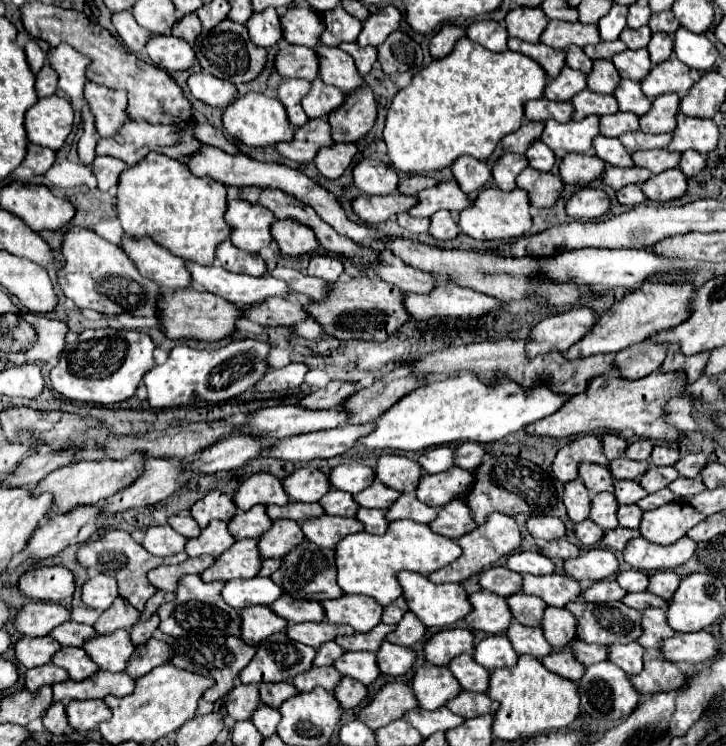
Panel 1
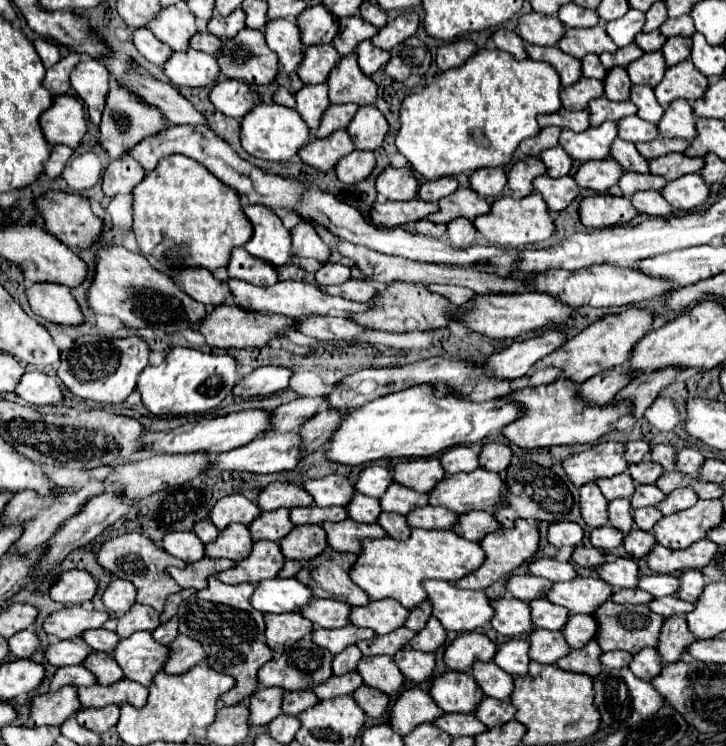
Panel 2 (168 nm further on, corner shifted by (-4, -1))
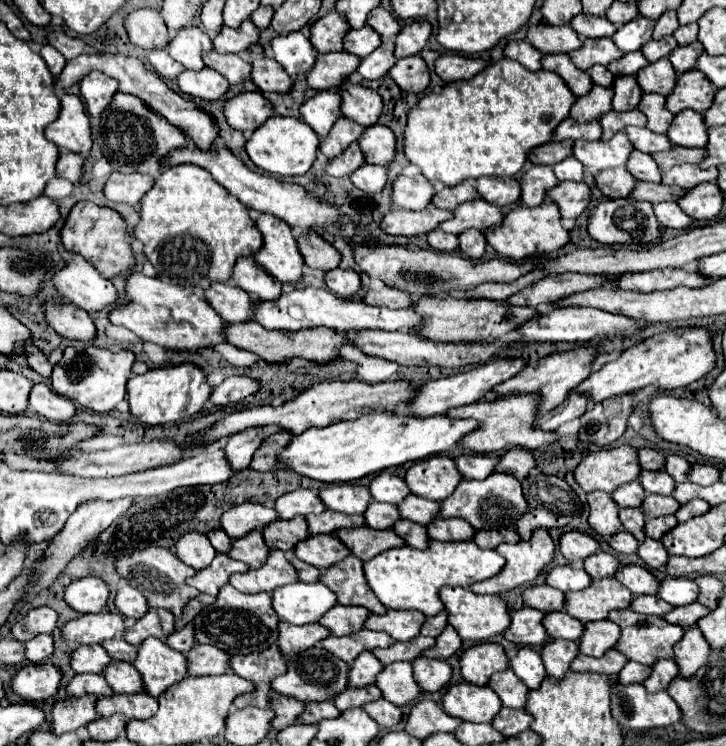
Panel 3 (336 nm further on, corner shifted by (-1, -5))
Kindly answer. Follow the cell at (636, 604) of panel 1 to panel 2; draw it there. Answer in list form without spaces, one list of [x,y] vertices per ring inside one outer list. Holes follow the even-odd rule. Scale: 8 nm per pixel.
[[[667,596],[667,598],[657,598],[653,600],[653,604],[649,606],[653,612],[669,618],[669,616],[675,616],[675,614],[687,614],[691,612],[691,608],[695,608],[691,602],[685,602],[681,598],[675,598],[675,596]]]

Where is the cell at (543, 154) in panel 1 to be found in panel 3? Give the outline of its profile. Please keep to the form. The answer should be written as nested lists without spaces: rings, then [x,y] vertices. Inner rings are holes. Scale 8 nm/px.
[[[568,156],[568,160],[562,160],[560,164],[554,164],[552,170],[554,170],[554,174],[556,174],[556,178],[560,182],[562,180],[576,180],[576,182],[580,182],[584,166],[574,156]]]

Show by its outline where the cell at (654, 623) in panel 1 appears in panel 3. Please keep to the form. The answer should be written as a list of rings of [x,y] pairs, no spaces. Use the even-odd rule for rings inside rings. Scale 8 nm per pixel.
[[[696,626],[684,628],[682,640],[674,648],[674,662],[678,666],[680,676],[692,676],[700,666],[706,664],[710,654],[710,646],[704,640],[702,632]]]

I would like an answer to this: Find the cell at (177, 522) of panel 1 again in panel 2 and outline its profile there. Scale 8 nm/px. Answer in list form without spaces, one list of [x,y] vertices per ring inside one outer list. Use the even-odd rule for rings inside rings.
[[[203,520],[203,524],[197,524],[193,528],[193,532],[203,540],[203,544],[209,544],[209,542],[213,542],[219,536],[217,526],[213,522],[209,522],[209,520]]]

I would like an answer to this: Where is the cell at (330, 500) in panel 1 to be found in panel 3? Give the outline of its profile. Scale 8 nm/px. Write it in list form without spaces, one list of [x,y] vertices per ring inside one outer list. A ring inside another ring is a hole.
[[[372,500],[372,504],[368,504],[368,508],[364,512],[364,518],[366,518],[368,526],[372,526],[376,530],[386,530],[400,518],[400,514],[394,504],[382,504],[382,502]]]

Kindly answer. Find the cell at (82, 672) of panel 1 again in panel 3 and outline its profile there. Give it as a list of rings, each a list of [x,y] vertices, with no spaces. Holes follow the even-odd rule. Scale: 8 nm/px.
[[[112,662],[112,664],[108,664],[108,668],[104,668],[102,674],[104,674],[106,682],[110,684],[110,688],[118,694],[142,692],[140,674],[128,662]]]

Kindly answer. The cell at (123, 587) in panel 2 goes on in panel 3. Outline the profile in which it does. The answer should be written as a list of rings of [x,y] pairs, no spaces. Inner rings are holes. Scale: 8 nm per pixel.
[[[124,584],[118,588],[116,598],[114,598],[114,606],[126,618],[140,618],[148,610],[146,598],[142,596],[142,592],[132,588],[130,584]]]

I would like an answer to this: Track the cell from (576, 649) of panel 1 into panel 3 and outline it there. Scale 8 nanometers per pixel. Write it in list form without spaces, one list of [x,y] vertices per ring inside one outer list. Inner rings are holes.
[[[628,660],[628,664],[620,670],[620,682],[622,684],[642,684],[644,678],[648,678],[648,674],[650,674],[650,666]]]

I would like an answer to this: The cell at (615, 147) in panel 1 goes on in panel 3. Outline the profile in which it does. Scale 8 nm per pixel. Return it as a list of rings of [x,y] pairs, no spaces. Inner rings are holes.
[[[634,150],[632,156],[628,158],[626,170],[636,178],[636,180],[646,180],[646,182],[660,182],[660,170],[656,162],[652,160],[650,154]]]

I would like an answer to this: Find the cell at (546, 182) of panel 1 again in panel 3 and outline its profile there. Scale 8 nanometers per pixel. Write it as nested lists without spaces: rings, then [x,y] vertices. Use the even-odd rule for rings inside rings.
[[[568,180],[568,182],[560,182],[552,188],[548,188],[546,200],[558,204],[562,218],[574,220],[576,216],[580,216],[586,210],[590,194],[588,194],[588,186],[584,182]]]

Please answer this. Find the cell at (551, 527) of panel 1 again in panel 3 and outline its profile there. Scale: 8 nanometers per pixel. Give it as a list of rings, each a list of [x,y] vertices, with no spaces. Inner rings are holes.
[[[570,530],[560,536],[558,548],[566,560],[584,560],[586,556],[598,550],[598,542],[590,534]]]

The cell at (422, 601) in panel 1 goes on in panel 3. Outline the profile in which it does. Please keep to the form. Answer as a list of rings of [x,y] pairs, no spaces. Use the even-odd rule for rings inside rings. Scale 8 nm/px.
[[[444,586],[440,590],[440,600],[444,602],[444,608],[448,612],[448,624],[456,628],[458,636],[462,640],[472,640],[472,642],[484,642],[496,634],[502,634],[502,630],[508,628],[510,616],[506,602],[498,594],[474,594],[468,588],[452,588]]]

